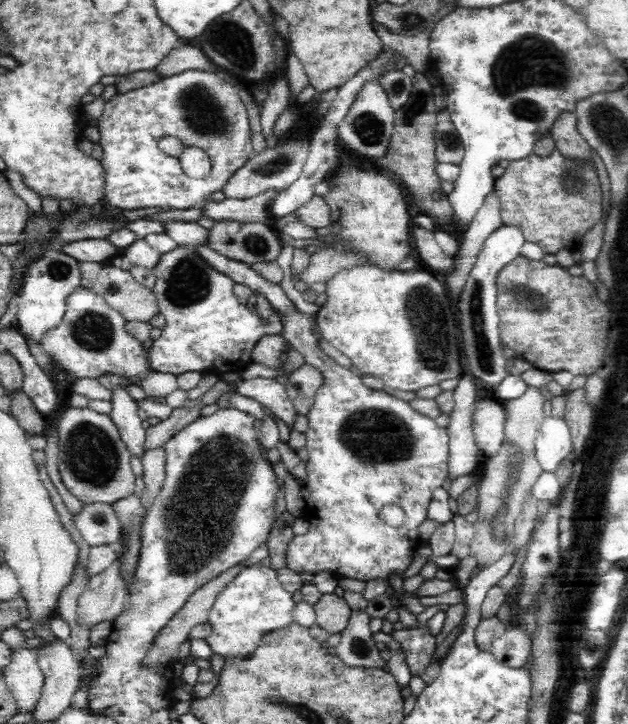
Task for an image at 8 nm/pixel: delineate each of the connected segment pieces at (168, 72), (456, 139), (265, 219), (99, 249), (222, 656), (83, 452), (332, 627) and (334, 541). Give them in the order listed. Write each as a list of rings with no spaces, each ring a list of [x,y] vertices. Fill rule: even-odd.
[[[190,44],[177,46],[170,54],[162,58],[162,62],[158,63],[154,69],[158,71],[158,75],[162,79],[180,74],[180,72],[186,72],[186,70],[203,70],[204,72],[226,76],[220,66],[211,62],[206,53],[198,46],[190,46]]]
[[[447,109],[441,110],[437,114],[434,138],[437,162],[458,165],[463,159],[465,150]]]
[[[266,190],[254,198],[238,200],[225,198],[222,201],[206,200],[202,204],[202,213],[206,218],[214,221],[233,220],[238,222],[261,222],[265,225],[272,225],[274,220],[270,220],[268,206],[270,200],[278,194],[275,190]]]
[[[86,239],[66,244],[61,251],[73,256],[78,262],[94,261],[104,265],[118,254],[118,247],[110,243],[108,239]]]
[[[254,565],[242,569],[216,596],[209,610],[212,632],[205,640],[210,644],[213,663],[250,659],[265,635],[289,626],[293,621],[294,606],[292,593],[282,588],[272,567]]]
[[[68,406],[58,426],[58,450],[62,482],[82,504],[93,501],[114,504],[134,494],[135,476],[130,463],[132,455],[110,416],[94,413],[88,406],[84,409]]]
[[[334,593],[322,594],[313,605],[316,611],[316,622],[328,634],[340,634],[349,623],[351,608],[342,597]]]
[[[207,244],[198,245],[194,249],[195,253],[199,254],[202,260],[206,260],[214,270],[229,276],[235,283],[250,287],[255,294],[264,294],[272,305],[276,319],[279,319],[279,314],[284,316],[286,342],[290,342],[303,356],[306,364],[322,373],[323,384],[316,394],[310,412],[307,413],[308,430],[303,437],[310,456],[306,462],[307,479],[303,484],[308,489],[309,498],[299,511],[310,523],[310,528],[304,535],[294,535],[286,547],[286,568],[299,575],[300,572],[314,574],[318,570],[328,570],[336,574],[336,577],[354,578],[365,582],[376,578],[386,581],[404,580],[401,576],[412,564],[412,552],[416,548],[396,548],[394,544],[388,544],[388,534],[392,534],[390,538],[404,536],[412,542],[420,540],[418,526],[426,520],[433,492],[441,487],[442,482],[448,477],[449,436],[446,429],[438,427],[434,419],[413,410],[408,402],[398,400],[383,390],[367,388],[361,378],[349,368],[338,365],[334,359],[328,357],[318,345],[319,339],[316,339],[311,331],[315,317],[298,311],[279,284],[264,280],[250,265],[222,256]],[[386,504],[396,504],[404,510],[402,525],[391,527],[382,522],[378,512]]]

